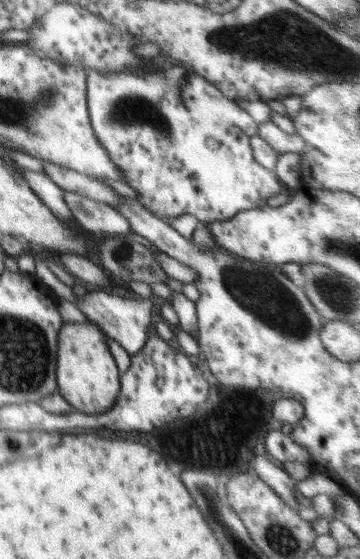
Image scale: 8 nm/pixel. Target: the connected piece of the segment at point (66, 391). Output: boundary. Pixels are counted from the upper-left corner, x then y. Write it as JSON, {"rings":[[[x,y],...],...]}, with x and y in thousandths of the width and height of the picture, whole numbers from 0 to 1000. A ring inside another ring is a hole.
{"rings":[[[256,576],[175,578],[161,599],[158,701],[208,733],[233,741],[303,735],[333,701],[333,667],[306,631],[297,599]]]}

